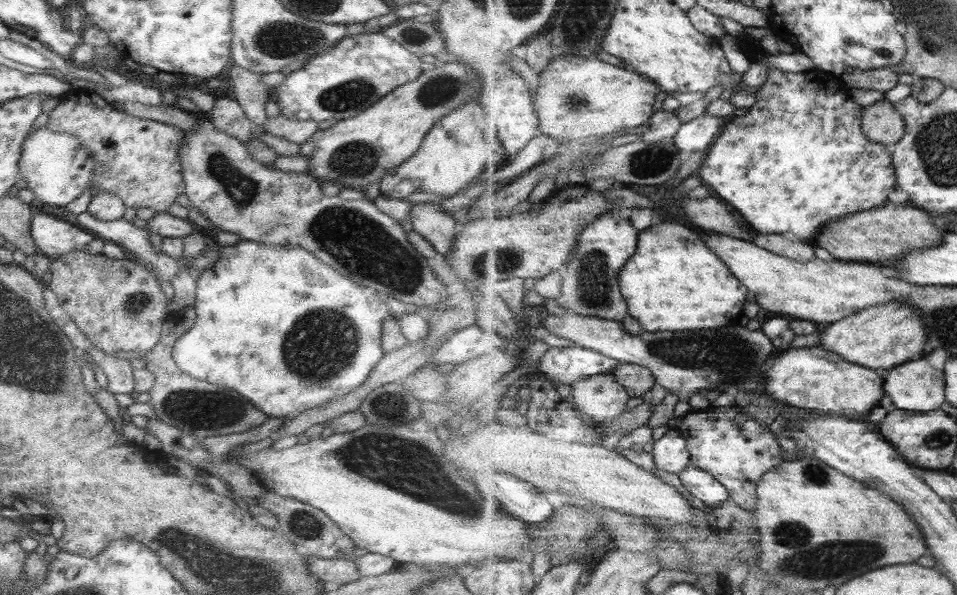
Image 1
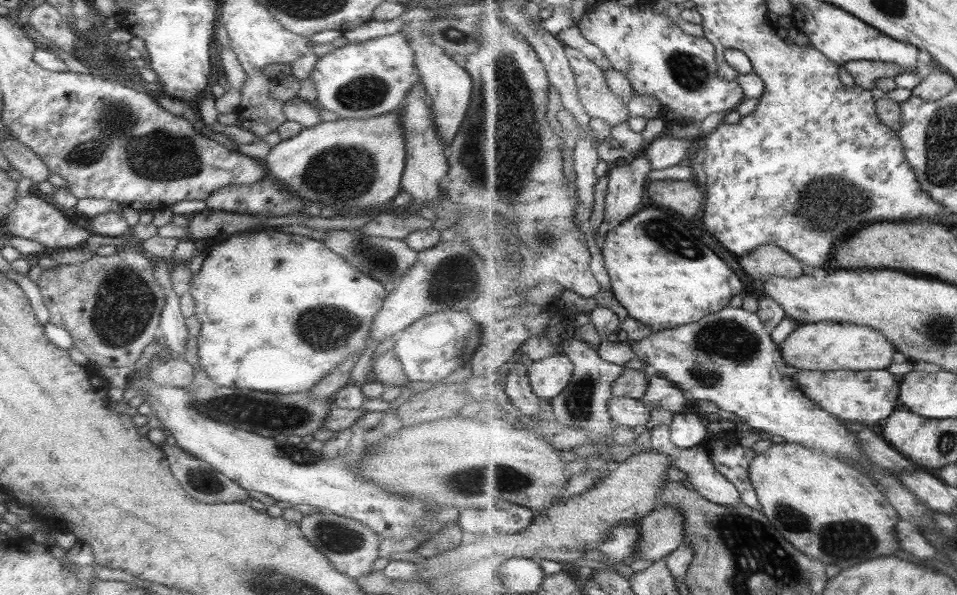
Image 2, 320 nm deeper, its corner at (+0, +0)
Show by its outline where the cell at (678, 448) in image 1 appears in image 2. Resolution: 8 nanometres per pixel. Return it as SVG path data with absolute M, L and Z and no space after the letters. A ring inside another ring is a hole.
M674 413L670 424L672 442L679 448L695 450L709 434L705 421L703 414Z

